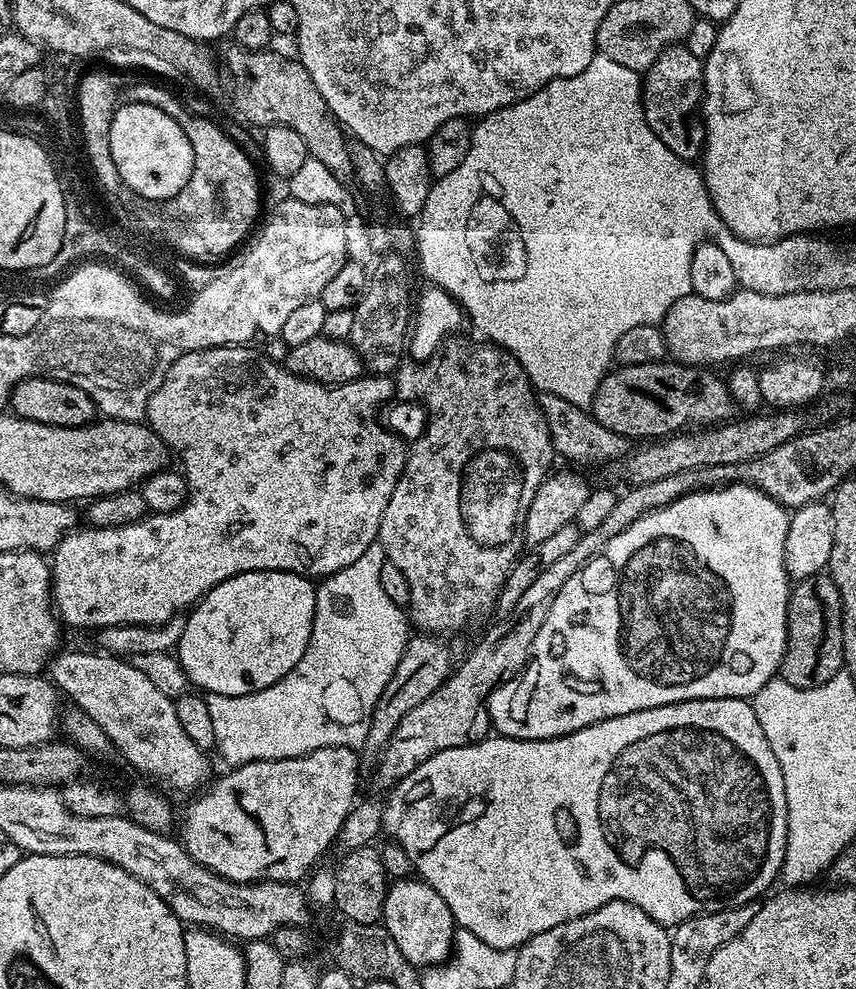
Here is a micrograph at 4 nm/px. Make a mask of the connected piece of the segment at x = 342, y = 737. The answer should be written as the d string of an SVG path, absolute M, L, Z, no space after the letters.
M374 543L340 572L327 577L316 589L316 613L306 654L274 686L245 696L211 694L207 697L210 722L214 722L215 751L220 751L228 766L249 764L255 760L289 760L319 748L346 746L359 749L366 742L370 718L386 682L394 674L410 639L410 620L401 605L390 602L382 590L384 547Z

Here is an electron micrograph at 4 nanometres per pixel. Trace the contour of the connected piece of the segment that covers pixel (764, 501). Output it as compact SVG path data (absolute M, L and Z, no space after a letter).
M727 484L724 487L709 488L707 490L693 491L679 497L676 501L670 502L665 508L654 509L653 512L647 513L638 518L633 525L627 526L626 530L618 534L617 537L611 538L608 544L592 560L589 560L583 568L580 569L573 577L570 578L564 586L561 593L554 599L554 606L550 609L550 614L546 617L537 637L534 638L531 657L524 669L520 672L516 685L504 682L499 687L493 689L487 700L488 719L491 727L501 736L508 736L511 740L552 740L555 736L565 736L571 732L582 730L588 724L597 724L599 720L609 720L622 714L630 714L638 710L647 708L657 708L667 704L681 704L683 700L717 700L718 698L730 698L731 700L743 700L751 698L766 686L780 671L780 663L784 657L784 651L788 648L788 593L790 591L790 577L786 570L784 561L784 543L788 533L788 521L790 519L789 509L778 503L774 498L766 495L762 489L752 487L749 484Z

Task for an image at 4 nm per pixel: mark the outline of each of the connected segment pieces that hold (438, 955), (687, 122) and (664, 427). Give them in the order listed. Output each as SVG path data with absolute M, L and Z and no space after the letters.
M400 878L389 883L382 925L412 964L442 964L453 954L453 940L458 925L452 919L450 906L446 906L437 892L419 878Z
M673 46L665 48L664 52L657 60L648 65L642 76L642 91L640 101L644 103L644 113L646 122L650 122L650 130L662 138L678 158L689 162L696 162L701 159L706 143L704 135L704 125L702 123L702 101L704 99L704 66L698 62L698 56L691 52L688 46Z
M661 362L642 366L620 366L609 371L592 399L590 409L593 418L606 430L625 438L663 438L676 433L687 424L696 426L715 426L733 419L734 403L731 390L723 379L715 376L708 366L689 366L679 362Z

